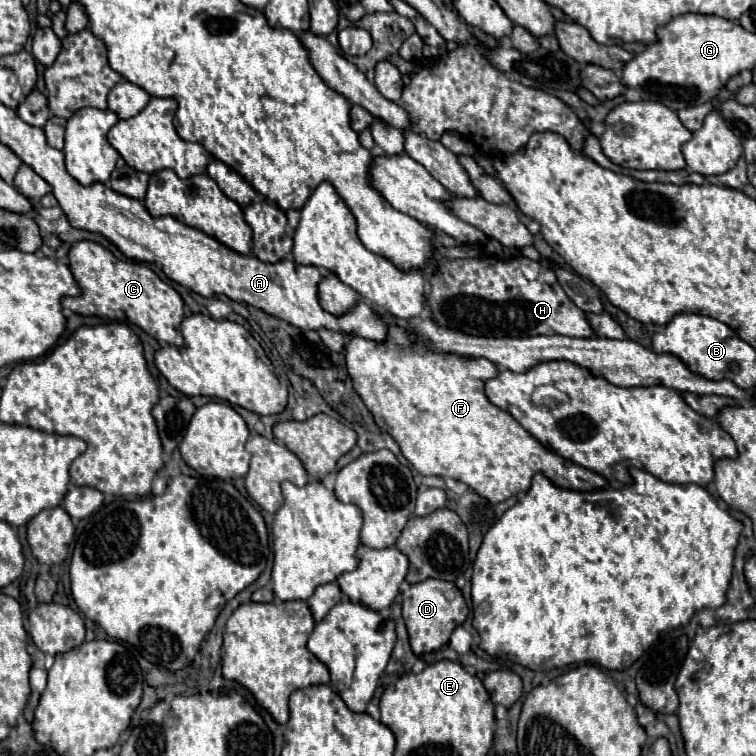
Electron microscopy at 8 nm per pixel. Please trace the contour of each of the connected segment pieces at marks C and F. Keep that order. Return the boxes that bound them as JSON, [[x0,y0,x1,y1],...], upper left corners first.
[[65,241,185,347],[345,325,609,503]]

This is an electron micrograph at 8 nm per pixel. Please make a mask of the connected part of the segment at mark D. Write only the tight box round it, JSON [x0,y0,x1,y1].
[403,579,467,655]

